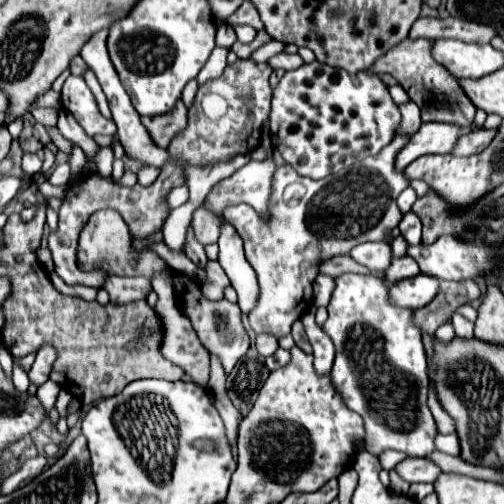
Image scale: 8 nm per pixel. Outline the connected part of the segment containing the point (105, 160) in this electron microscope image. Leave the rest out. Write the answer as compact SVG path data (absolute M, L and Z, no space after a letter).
M102 148L96 158L94 158L94 164L98 166L98 172L102 176L110 176L112 174L112 162L114 162L114 152L112 148Z

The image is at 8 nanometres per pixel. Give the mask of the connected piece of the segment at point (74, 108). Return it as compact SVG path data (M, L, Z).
M68 76L62 88L62 106L76 118L84 132L94 138L96 134L114 136L116 124L100 114L98 104L82 76Z

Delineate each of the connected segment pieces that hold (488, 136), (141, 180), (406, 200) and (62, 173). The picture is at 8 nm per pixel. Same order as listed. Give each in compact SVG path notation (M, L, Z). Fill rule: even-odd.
M486 128L472 130L468 136L460 138L460 144L456 144L452 154L456 154L456 156L480 154L484 148L488 148L488 144L494 140L496 134L498 134L498 130L486 130Z
M142 166L138 172L138 184L142 186L150 186L159 176L160 169L154 166Z
M408 186L408 188L398 196L398 208L400 208L400 212L402 212L402 214L410 212L410 208L412 208L414 200L416 200L416 192Z
M60 164L60 166L54 168L54 172L52 172L48 182L54 184L54 186L66 186L68 180L70 180L70 166L68 164Z

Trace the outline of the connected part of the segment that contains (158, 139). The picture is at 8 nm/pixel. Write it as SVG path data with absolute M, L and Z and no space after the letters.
M180 100L176 110L172 110L168 116L156 116L152 120L142 118L142 124L146 126L150 138L154 140L156 146L168 148L172 138L186 128L186 124L188 124L188 110L186 110L186 106Z

